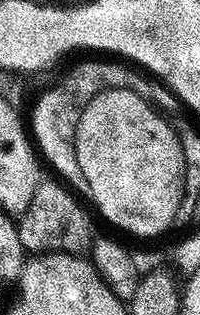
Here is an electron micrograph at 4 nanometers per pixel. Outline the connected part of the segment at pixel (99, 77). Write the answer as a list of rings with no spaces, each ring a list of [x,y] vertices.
[[[95,60],[76,61],[79,63],[64,76],[63,82],[57,83],[52,90],[45,91],[36,100],[35,107],[31,110],[31,122],[29,118],[29,130],[42,161],[46,165],[48,162],[60,174],[56,175],[79,196],[87,196],[91,193],[89,180],[85,180],[85,172],[81,172],[81,164],[77,164],[75,151],[75,133],[77,124],[81,120],[81,112],[85,112],[89,100],[93,100],[99,94],[106,90],[119,90],[119,69],[124,65],[119,60],[91,61]]]

